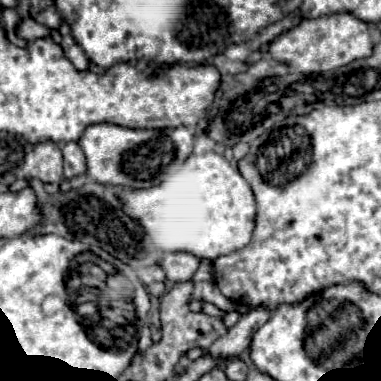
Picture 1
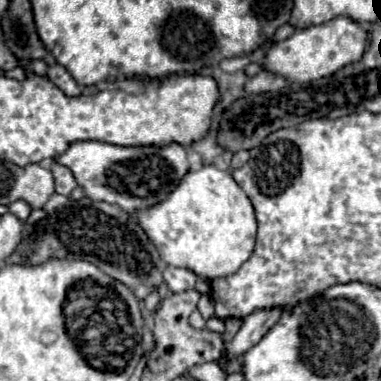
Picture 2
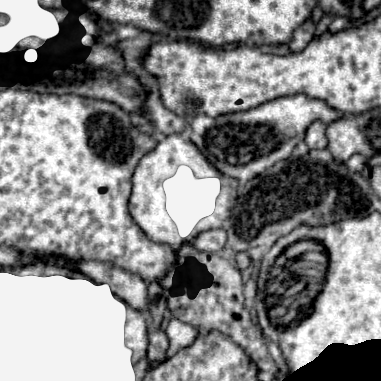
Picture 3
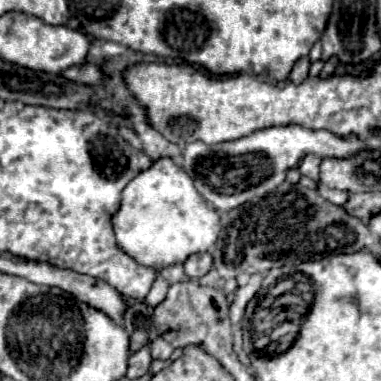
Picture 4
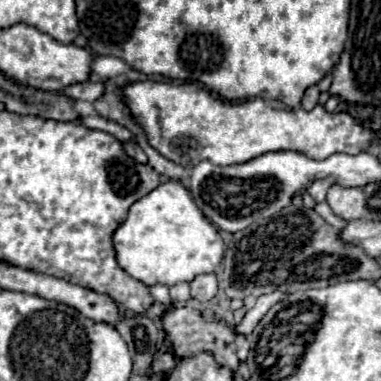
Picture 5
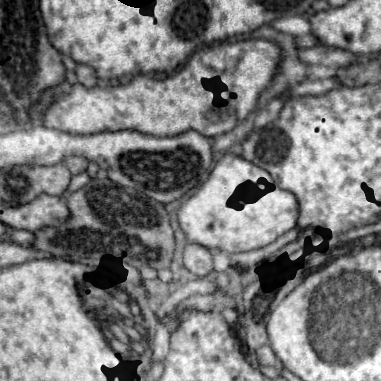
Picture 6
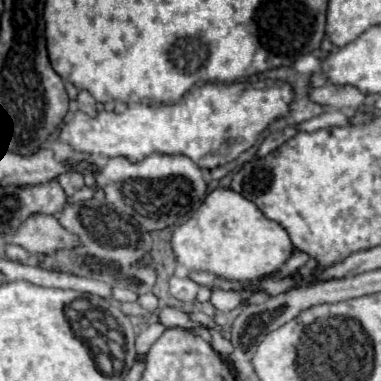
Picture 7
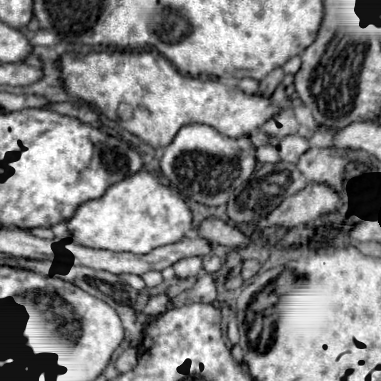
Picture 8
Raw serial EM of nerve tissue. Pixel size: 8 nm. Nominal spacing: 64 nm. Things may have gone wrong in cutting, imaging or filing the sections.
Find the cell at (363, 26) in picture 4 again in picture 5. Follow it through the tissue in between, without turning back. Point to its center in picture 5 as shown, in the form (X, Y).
(366, 71)

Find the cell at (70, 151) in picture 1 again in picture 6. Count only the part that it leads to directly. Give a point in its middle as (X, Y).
(76, 164)

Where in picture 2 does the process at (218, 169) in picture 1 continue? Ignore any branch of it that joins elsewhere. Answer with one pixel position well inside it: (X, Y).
(210, 225)

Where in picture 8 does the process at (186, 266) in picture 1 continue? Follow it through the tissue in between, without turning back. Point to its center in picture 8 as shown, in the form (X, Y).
(184, 269)

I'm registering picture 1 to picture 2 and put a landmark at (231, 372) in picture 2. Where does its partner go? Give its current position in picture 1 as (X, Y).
(237, 355)

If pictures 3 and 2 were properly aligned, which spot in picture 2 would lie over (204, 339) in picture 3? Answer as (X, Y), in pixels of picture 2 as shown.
(190, 378)

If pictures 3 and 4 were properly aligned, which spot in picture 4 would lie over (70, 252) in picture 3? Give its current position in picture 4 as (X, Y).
(57, 267)

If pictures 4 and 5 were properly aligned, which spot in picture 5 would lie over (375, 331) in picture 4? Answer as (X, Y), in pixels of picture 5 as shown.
(379, 355)

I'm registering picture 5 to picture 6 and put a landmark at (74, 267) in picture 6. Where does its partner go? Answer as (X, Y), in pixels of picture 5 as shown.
(325, 296)

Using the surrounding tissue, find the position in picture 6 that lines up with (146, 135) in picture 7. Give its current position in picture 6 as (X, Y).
(153, 112)

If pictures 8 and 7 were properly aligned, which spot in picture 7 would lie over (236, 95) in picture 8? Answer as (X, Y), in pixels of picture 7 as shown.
(127, 124)

